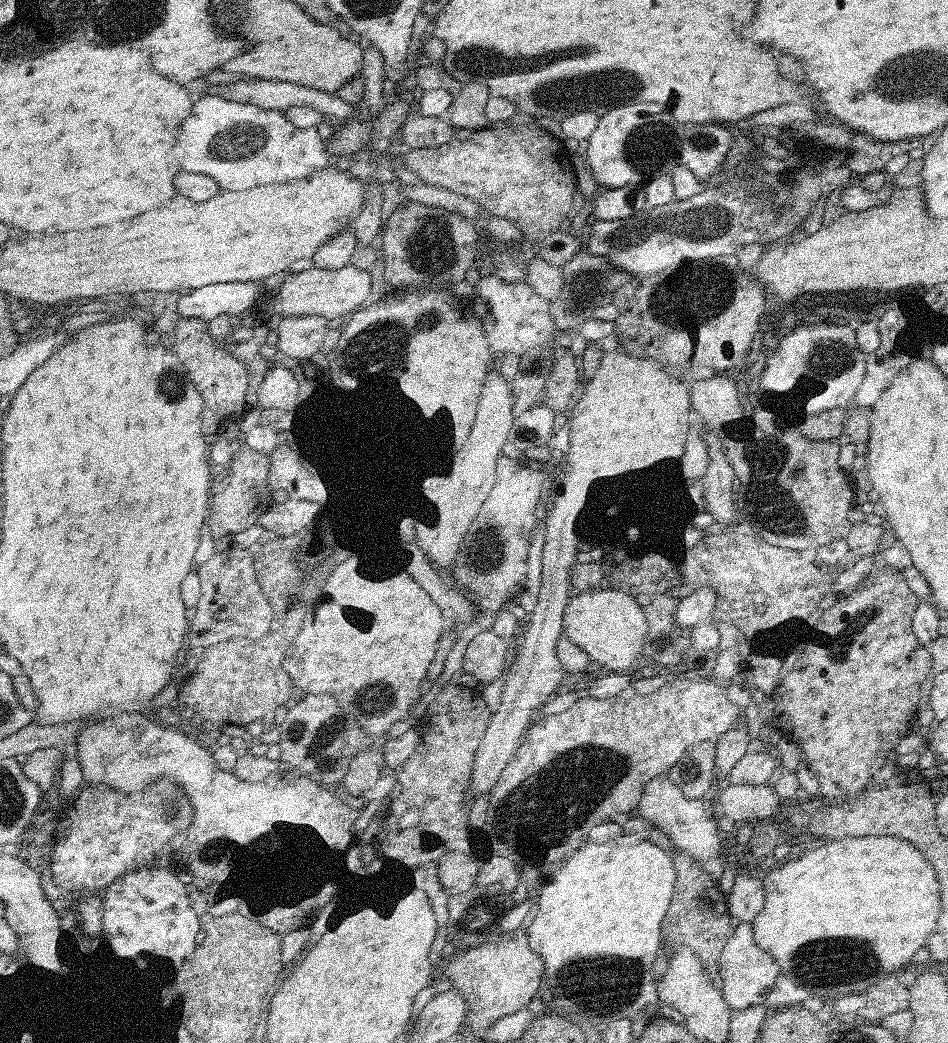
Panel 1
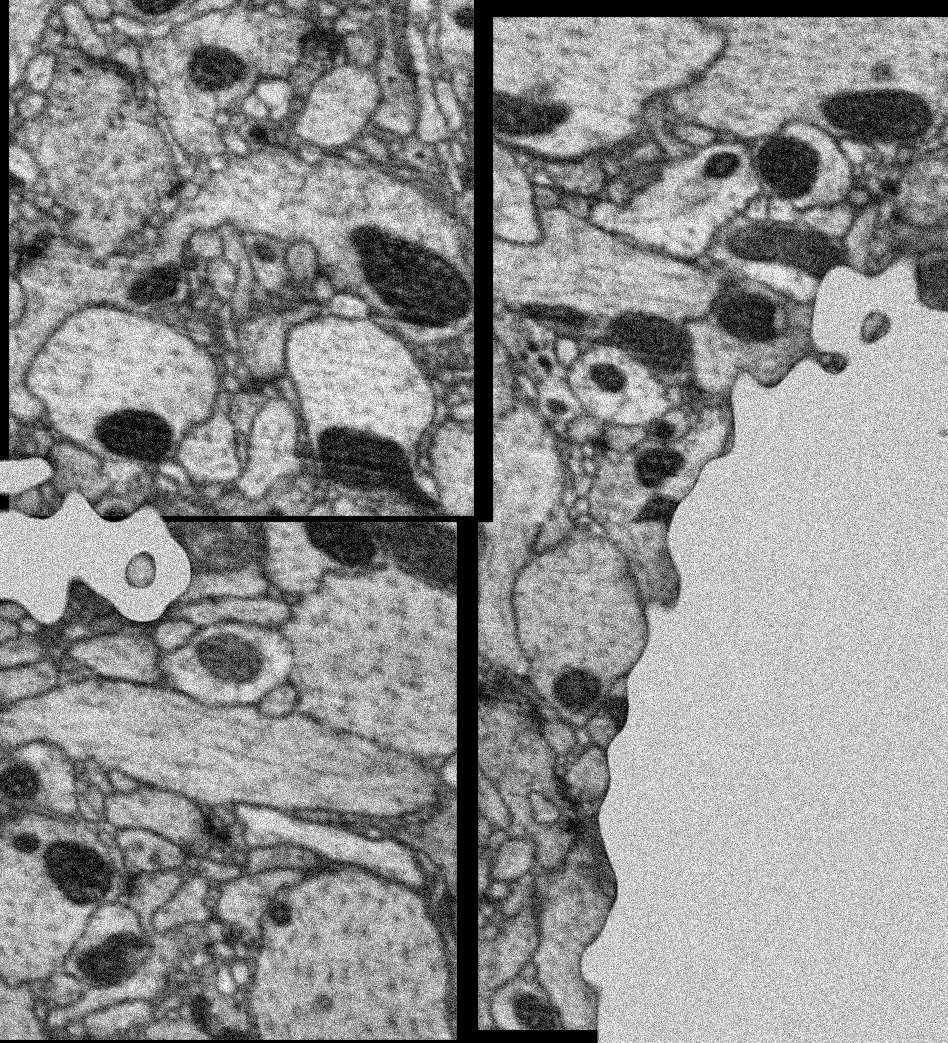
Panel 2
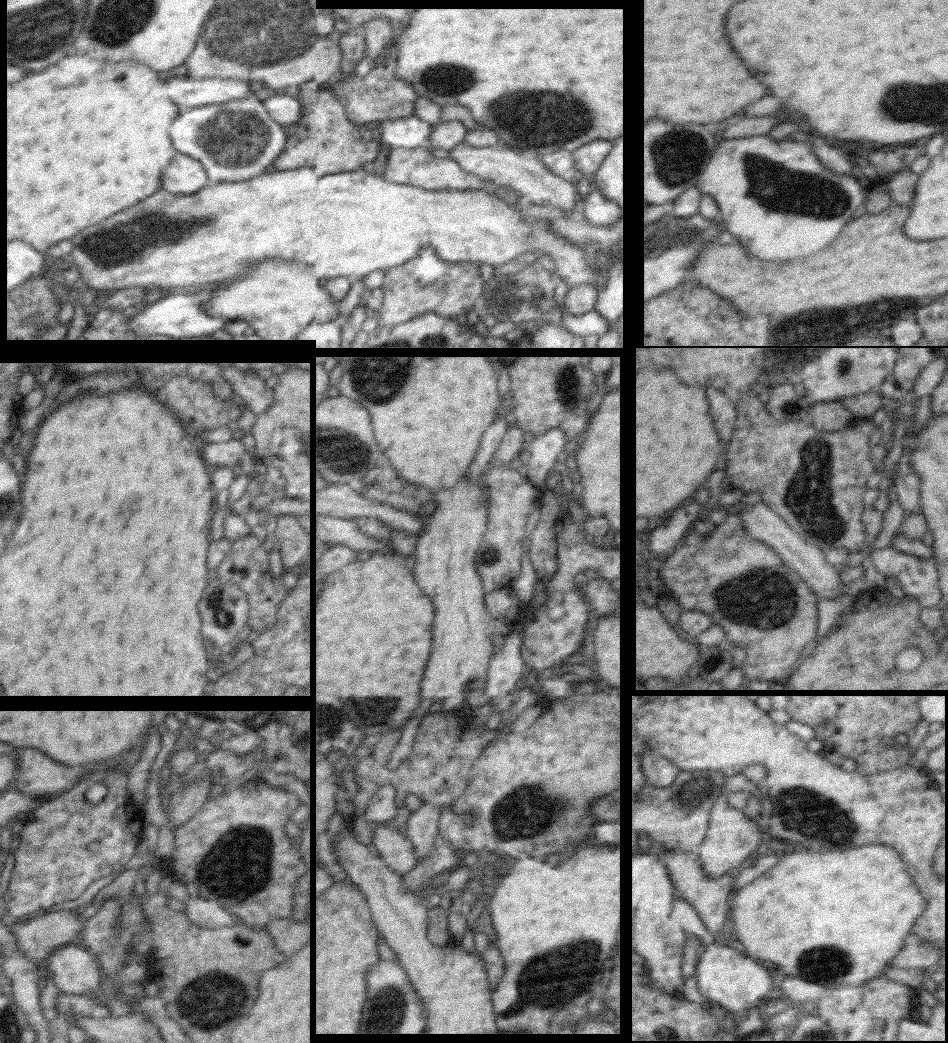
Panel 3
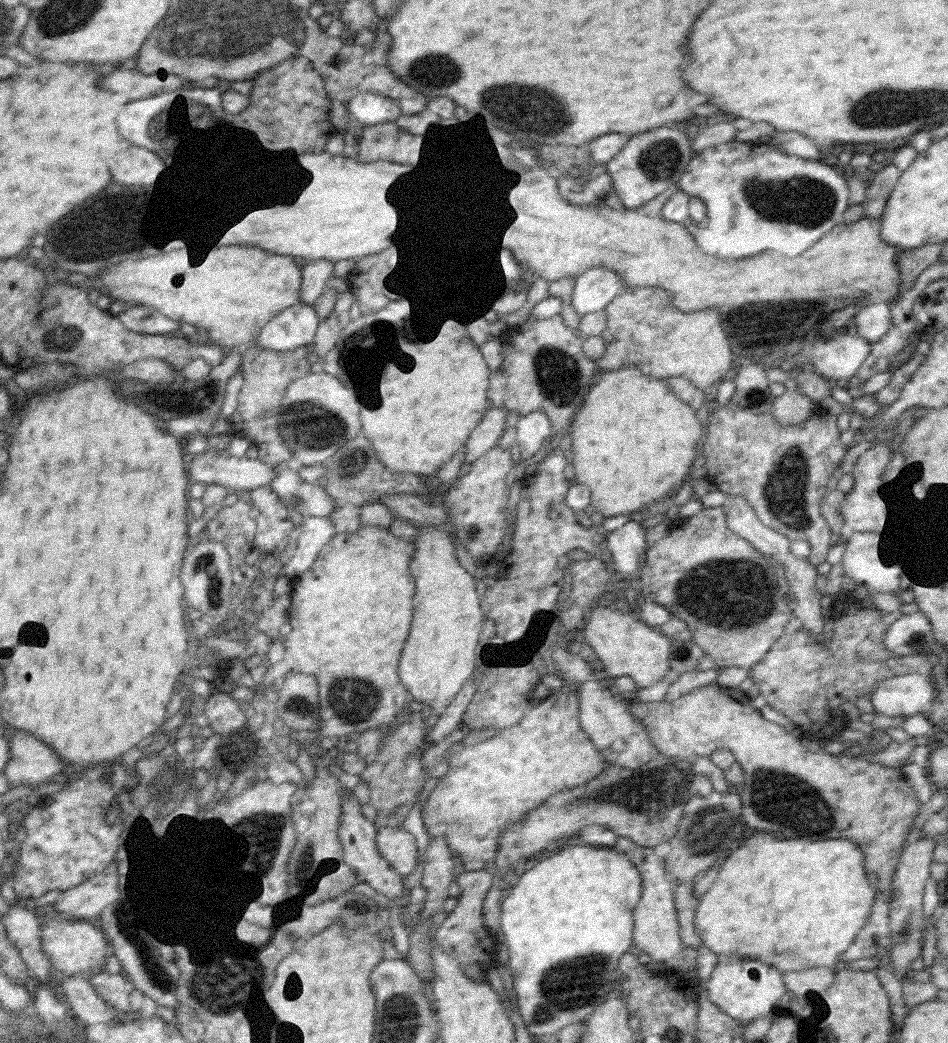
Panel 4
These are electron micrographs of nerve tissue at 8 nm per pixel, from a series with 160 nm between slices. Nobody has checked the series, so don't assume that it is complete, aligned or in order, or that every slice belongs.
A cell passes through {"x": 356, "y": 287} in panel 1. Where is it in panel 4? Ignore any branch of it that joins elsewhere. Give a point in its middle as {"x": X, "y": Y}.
{"x": 233, "y": 291}

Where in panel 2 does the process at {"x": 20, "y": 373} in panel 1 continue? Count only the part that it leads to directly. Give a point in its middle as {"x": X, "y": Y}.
{"x": 265, "y": 826}

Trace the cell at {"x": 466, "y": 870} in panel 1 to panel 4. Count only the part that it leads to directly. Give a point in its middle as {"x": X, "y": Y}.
{"x": 398, "y": 848}

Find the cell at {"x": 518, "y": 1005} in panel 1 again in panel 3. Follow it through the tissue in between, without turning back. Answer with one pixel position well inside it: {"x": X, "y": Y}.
{"x": 452, "y": 982}

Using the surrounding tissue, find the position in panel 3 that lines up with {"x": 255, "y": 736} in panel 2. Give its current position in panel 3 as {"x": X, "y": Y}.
{"x": 223, "y": 217}

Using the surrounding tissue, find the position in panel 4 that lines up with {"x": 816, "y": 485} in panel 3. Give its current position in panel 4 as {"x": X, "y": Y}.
{"x": 784, "y": 478}

